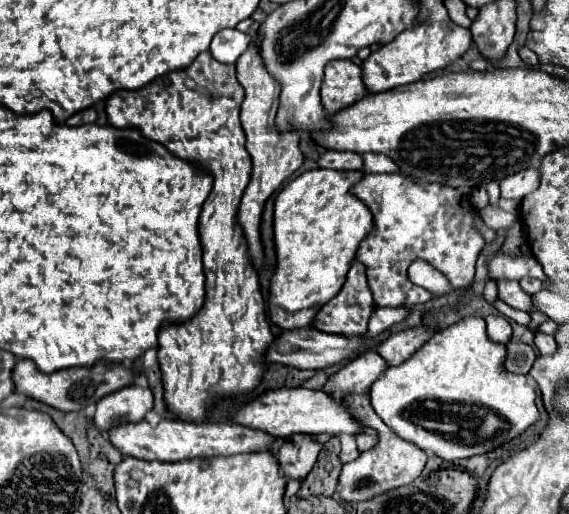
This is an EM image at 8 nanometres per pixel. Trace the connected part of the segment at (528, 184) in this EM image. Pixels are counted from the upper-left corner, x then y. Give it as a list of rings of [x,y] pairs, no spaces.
[[[527,167],[519,173],[507,175],[501,181],[501,197],[505,199],[523,199],[527,193],[533,193],[539,187],[539,169]]]

